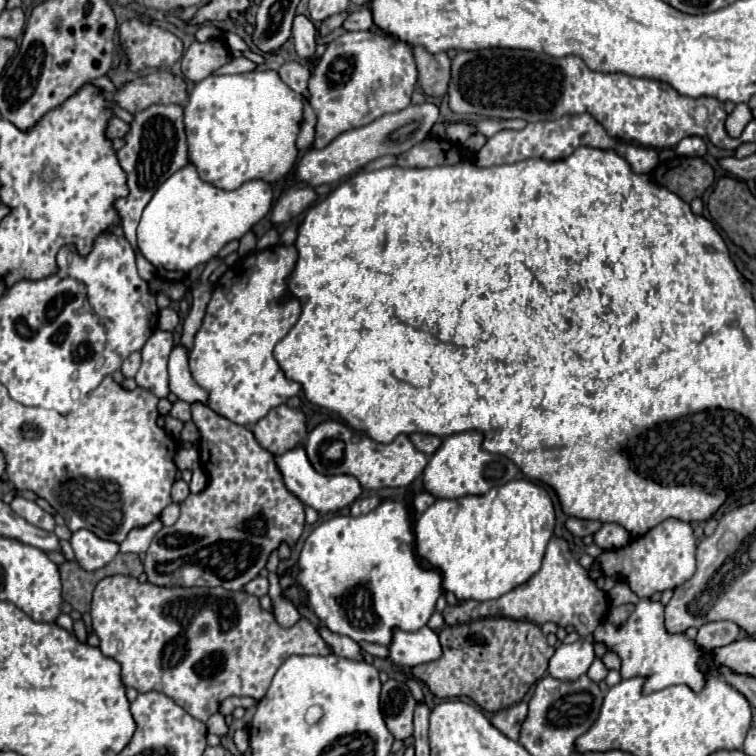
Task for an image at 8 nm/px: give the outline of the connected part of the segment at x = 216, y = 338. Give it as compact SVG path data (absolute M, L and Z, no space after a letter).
M278 244L276 250L264 250L264 252L252 252L246 258L238 260L218 282L212 292L212 300L206 308L206 316L202 322L202 328L196 334L194 348L190 352L190 372L192 378L200 388L204 388L210 398L208 406L232 420L234 424L252 426L260 418L264 418L272 408L284 404L288 398L296 396L300 392L300 384L288 380L284 372L280 370L278 362L272 356L272 350L276 342L280 342L292 324L296 324L300 316L300 302L298 300L286 300L282 302L286 294L286 278L294 270L296 264L296 248L294 246L282 246Z

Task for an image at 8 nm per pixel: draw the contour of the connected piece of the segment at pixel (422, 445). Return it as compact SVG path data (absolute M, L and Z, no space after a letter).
M418 432L412 434L410 440L412 440L412 444L416 444L416 448L418 448L420 452L424 452L426 456L432 456L432 454L440 448L440 444L442 444L442 438L430 436L430 434L418 434Z

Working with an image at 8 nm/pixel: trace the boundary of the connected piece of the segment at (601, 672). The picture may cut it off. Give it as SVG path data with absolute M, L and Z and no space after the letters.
M596 658L596 660L592 662L592 666L588 668L588 672L586 672L586 676L588 676L590 680L594 680L594 682L604 680L604 678L606 678L606 674L608 674L608 670L606 670L606 666L602 664L602 660L600 660L600 658Z

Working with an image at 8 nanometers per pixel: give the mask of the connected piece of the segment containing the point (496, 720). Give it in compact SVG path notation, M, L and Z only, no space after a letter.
M518 702L518 704L510 706L510 708L504 708L504 710L496 712L492 716L492 726L498 728L504 736L508 736L512 740L518 740L520 726L522 726L522 720L526 718L526 712L528 712L528 704Z

